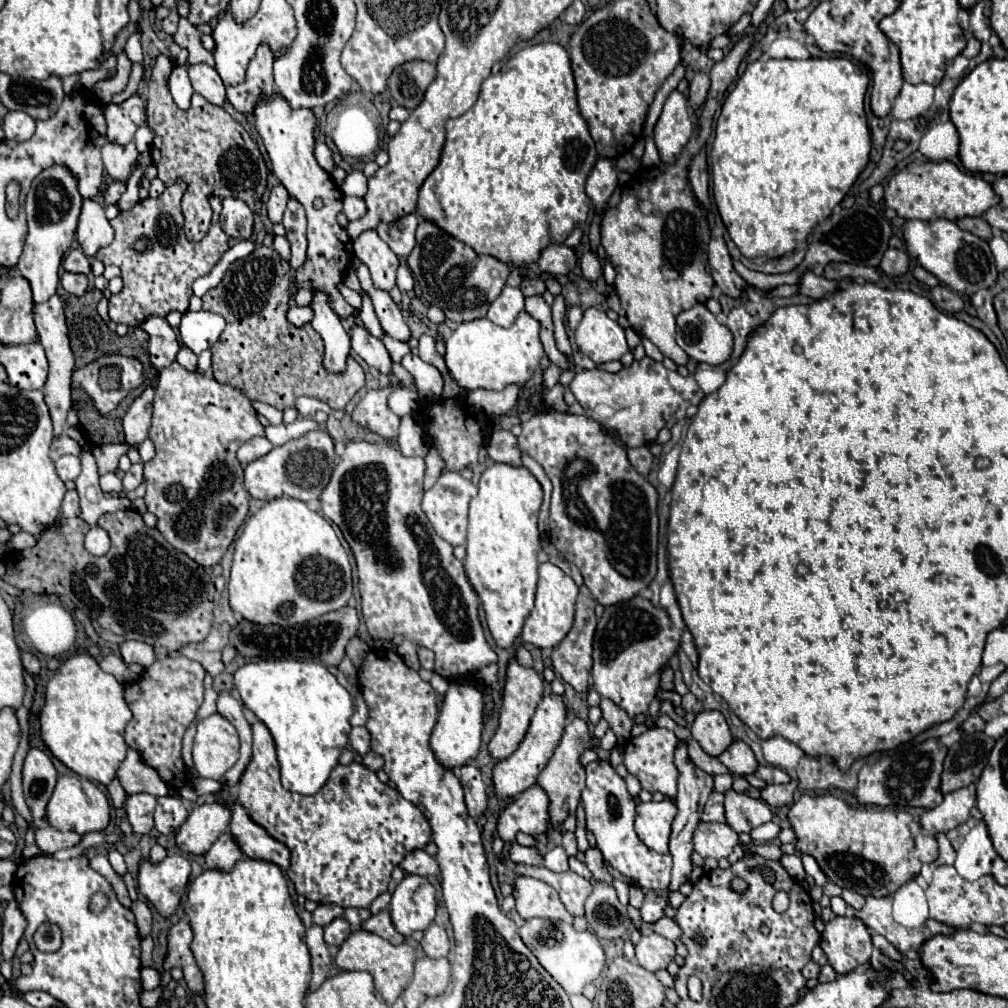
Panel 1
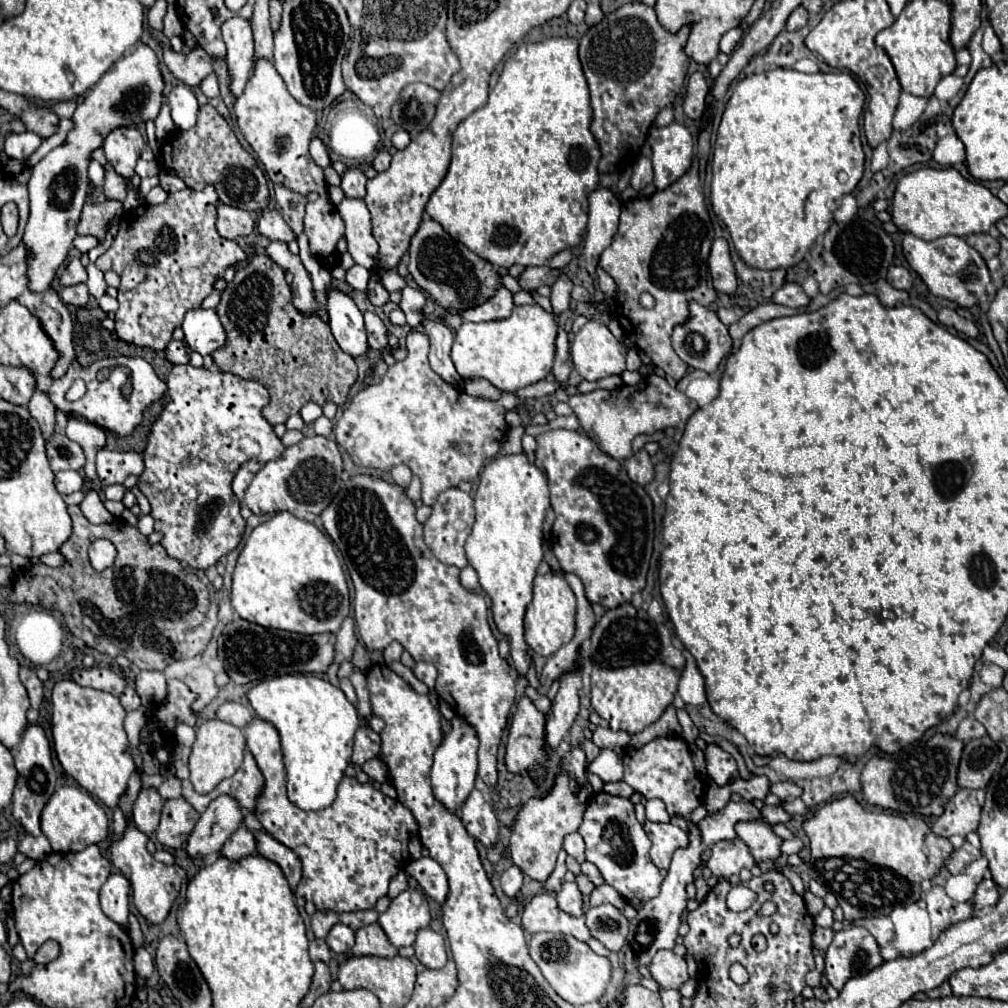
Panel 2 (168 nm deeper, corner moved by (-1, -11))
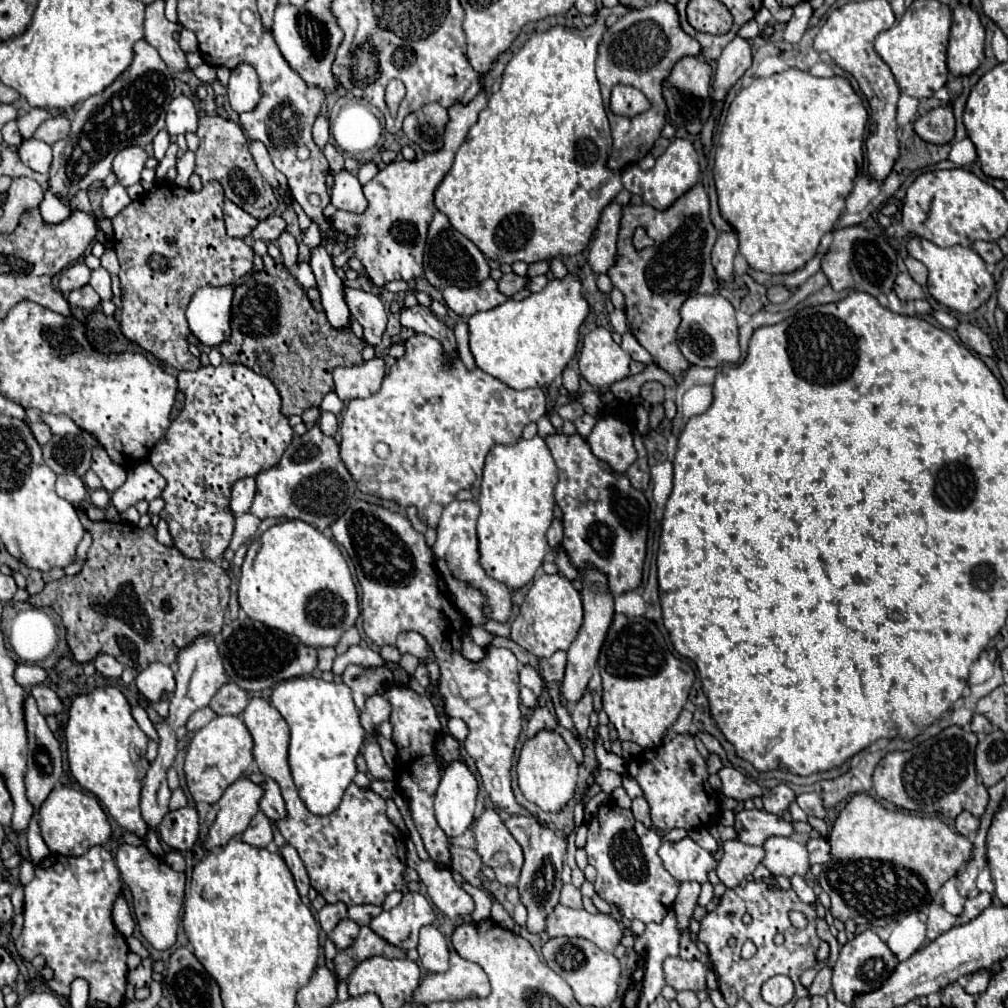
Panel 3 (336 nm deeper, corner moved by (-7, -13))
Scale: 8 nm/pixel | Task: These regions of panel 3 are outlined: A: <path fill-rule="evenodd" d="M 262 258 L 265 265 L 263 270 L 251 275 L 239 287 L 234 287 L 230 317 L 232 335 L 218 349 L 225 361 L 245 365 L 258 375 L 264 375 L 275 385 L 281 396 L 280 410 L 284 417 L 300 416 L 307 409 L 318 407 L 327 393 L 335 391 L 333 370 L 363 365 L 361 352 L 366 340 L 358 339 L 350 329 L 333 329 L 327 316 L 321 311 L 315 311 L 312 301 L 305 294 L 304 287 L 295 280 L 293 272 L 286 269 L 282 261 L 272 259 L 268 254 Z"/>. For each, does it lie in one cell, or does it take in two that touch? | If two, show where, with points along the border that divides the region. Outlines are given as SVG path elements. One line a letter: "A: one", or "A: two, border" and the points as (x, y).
A: one

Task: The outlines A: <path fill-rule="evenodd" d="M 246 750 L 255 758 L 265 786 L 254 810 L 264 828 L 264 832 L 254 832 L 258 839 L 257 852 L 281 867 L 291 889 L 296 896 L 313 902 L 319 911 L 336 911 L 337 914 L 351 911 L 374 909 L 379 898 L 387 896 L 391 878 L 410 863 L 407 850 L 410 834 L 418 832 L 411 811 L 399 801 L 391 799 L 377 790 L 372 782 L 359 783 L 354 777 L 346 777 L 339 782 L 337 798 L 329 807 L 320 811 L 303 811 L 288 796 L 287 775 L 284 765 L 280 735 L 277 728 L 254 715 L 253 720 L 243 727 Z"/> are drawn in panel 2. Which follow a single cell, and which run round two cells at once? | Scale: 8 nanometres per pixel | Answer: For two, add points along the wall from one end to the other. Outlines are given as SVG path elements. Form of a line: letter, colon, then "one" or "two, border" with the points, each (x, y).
A: two, border (264, 832), (268, 832), (286, 845), (300, 860), (301, 877), (295, 890)

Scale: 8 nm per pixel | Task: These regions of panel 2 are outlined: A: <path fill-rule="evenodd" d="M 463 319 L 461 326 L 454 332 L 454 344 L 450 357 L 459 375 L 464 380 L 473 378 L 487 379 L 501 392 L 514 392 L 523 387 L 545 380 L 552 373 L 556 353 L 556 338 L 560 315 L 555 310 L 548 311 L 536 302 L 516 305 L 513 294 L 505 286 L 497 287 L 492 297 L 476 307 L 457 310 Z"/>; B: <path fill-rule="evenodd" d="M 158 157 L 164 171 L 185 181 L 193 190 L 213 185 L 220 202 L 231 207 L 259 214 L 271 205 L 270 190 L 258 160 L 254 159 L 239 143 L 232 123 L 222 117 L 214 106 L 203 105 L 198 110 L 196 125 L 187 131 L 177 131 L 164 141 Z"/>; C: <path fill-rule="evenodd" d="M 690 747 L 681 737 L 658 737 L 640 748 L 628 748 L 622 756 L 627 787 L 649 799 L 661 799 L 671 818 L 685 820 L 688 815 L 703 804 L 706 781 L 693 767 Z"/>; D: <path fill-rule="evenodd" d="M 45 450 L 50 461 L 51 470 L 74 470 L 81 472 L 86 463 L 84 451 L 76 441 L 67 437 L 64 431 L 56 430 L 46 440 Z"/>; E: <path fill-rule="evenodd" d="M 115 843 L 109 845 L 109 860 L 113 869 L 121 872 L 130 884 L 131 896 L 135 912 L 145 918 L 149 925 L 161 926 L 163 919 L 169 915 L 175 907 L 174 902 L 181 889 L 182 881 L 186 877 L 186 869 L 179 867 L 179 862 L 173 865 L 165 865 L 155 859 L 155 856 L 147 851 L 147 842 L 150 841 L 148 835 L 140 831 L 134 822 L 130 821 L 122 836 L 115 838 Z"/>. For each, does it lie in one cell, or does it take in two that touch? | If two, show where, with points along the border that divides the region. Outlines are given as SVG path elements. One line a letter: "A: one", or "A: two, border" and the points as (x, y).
A: two, border (515, 305), (511, 308), (510, 314), (504, 318), (479, 321), (463, 320)
B: one
C: one
D: one
E: one

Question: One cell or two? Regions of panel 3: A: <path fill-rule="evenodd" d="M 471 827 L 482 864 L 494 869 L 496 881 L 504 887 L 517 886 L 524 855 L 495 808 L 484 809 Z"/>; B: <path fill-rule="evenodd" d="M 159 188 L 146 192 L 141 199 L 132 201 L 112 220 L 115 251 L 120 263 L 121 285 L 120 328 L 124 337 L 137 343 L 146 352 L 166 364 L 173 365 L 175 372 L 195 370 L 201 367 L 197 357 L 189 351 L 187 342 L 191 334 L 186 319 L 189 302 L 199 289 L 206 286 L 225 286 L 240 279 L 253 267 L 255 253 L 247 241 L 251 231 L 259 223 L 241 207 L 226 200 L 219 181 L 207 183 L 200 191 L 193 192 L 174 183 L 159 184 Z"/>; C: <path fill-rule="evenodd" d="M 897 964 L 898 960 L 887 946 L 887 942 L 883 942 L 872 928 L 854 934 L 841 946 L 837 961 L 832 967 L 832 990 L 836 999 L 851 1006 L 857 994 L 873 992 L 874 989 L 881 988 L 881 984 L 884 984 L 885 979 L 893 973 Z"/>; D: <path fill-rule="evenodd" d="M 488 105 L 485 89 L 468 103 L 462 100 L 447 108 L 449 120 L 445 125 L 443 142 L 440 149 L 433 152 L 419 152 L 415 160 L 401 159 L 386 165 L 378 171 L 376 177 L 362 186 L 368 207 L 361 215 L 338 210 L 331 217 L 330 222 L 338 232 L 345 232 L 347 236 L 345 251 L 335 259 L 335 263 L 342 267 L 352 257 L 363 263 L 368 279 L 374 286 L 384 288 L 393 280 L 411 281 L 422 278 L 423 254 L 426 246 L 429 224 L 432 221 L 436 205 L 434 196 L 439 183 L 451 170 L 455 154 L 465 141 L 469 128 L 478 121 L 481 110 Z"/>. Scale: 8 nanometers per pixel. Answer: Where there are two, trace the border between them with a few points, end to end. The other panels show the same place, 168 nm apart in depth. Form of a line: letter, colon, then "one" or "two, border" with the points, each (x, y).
A: one
B: two, border (225, 199), (222, 208), (225, 231), (230, 236), (246, 239)
C: one
D: one

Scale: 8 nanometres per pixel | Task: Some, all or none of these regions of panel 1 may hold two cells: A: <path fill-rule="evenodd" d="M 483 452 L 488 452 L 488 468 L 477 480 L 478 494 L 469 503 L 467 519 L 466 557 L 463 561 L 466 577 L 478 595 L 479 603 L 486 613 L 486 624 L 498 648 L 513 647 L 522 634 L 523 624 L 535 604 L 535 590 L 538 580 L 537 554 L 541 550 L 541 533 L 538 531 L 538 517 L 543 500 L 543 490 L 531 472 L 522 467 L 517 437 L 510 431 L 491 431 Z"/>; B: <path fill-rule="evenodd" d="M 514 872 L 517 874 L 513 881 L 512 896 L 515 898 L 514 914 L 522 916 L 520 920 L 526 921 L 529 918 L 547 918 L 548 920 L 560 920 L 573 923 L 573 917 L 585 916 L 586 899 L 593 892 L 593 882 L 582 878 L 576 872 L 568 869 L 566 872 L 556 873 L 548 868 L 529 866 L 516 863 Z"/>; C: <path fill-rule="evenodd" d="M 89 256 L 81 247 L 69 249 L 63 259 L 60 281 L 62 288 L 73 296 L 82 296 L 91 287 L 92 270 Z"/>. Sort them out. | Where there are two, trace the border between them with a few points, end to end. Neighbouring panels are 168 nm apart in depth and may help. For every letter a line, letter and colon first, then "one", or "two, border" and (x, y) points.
A: two, border (488, 462), (508, 463), (521, 467)
B: two, border (517, 875), (527, 875), (545, 881), (557, 893), (565, 909), (573, 916)
C: two, border (62, 271), (78, 272), (89, 276)

